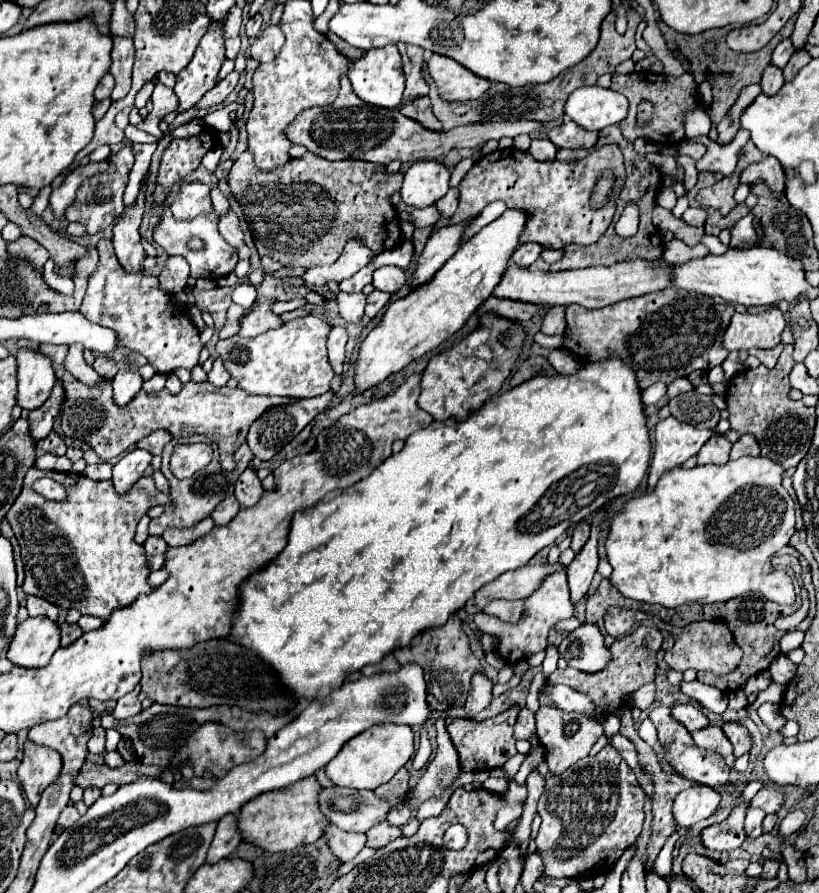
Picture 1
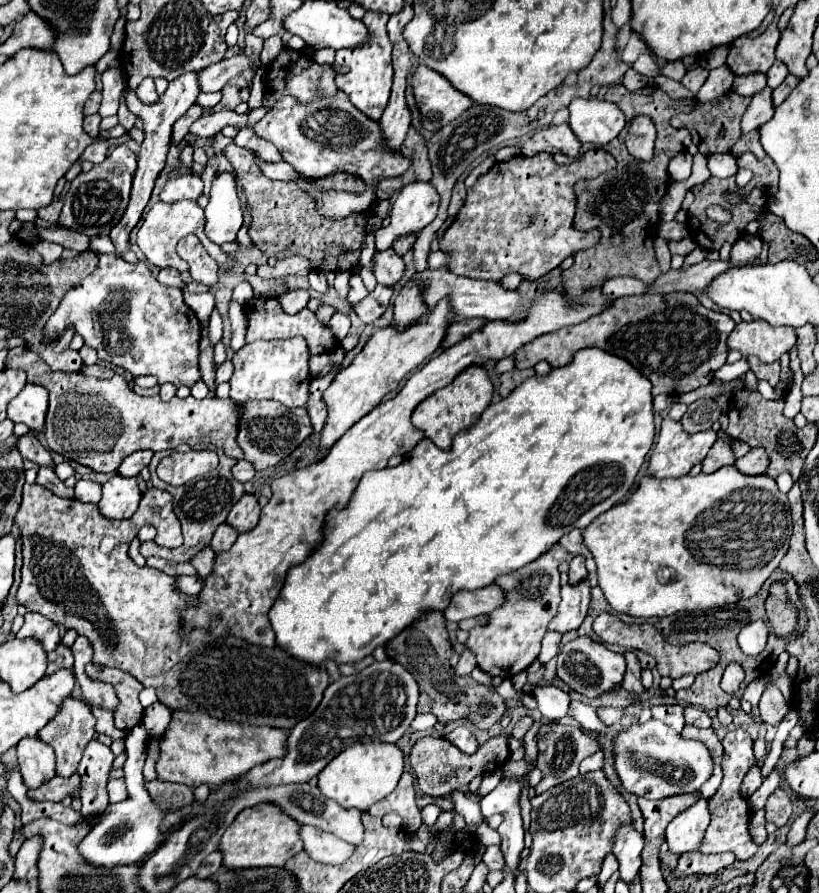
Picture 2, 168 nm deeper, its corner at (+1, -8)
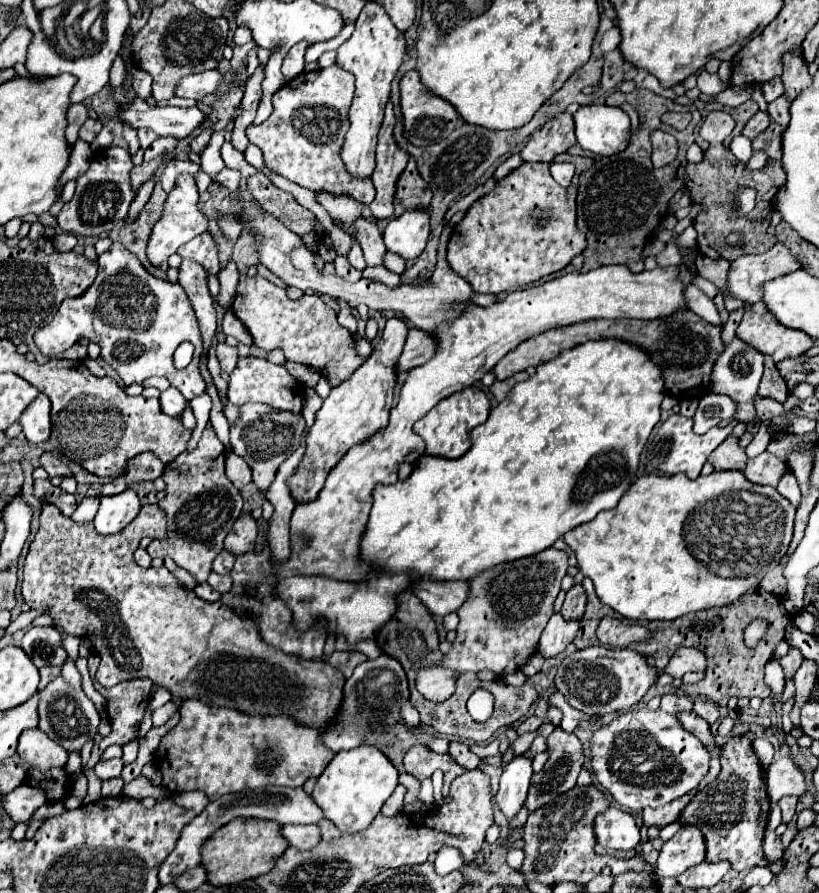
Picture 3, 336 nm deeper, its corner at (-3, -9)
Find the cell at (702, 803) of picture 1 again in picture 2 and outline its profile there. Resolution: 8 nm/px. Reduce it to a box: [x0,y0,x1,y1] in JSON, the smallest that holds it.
[666,801,710,855]

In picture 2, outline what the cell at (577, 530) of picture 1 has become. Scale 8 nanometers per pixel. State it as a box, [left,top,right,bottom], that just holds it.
[568,557,588,585]

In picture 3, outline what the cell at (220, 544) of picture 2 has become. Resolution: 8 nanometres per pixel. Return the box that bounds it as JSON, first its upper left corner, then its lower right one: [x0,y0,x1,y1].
[212,550,236,574]

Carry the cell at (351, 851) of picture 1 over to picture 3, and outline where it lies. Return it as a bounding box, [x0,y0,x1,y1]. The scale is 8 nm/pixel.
[282,824,320,850]

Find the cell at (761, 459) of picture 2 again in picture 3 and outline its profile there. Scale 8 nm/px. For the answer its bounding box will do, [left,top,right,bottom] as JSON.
[744,452,788,486]

